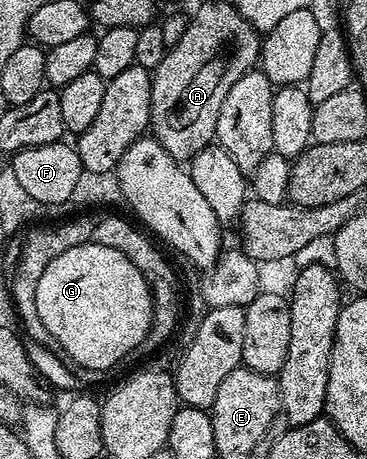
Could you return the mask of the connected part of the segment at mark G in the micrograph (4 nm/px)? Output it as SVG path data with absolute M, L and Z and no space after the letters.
M79 244L58 254L38 278L35 300L42 326L58 338L76 365L92 372L104 372L123 361L152 325L152 291L146 278L122 250L101 244Z

